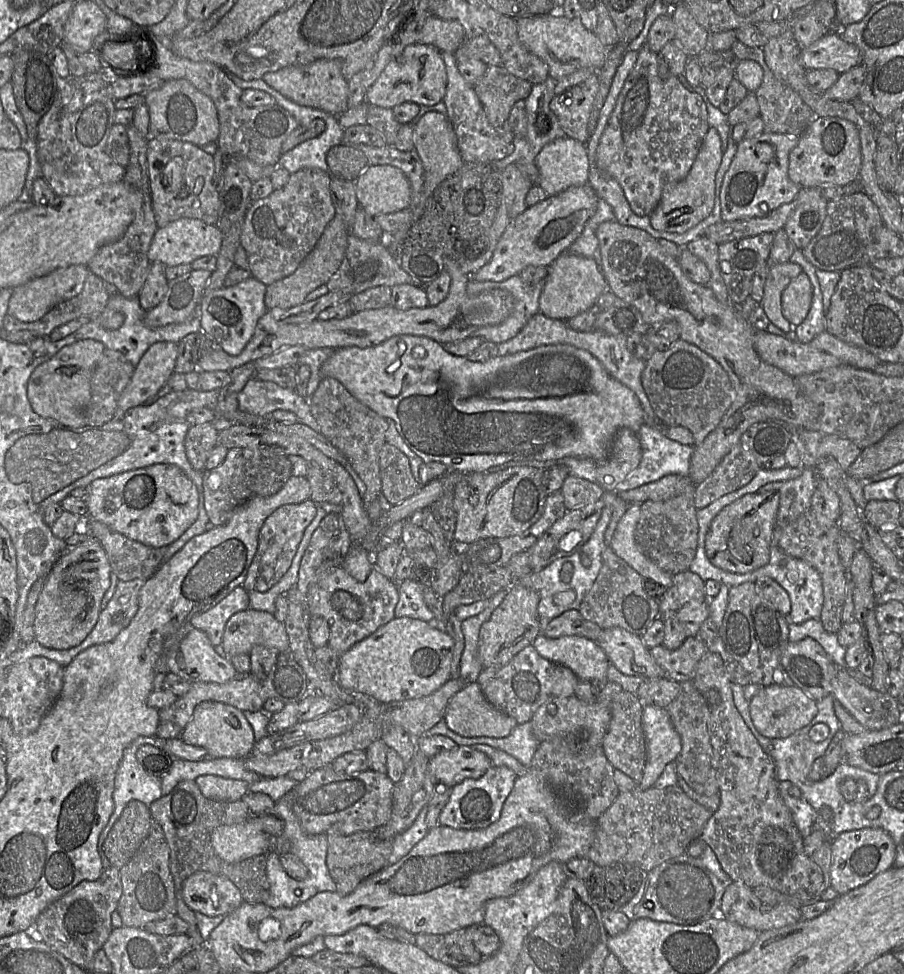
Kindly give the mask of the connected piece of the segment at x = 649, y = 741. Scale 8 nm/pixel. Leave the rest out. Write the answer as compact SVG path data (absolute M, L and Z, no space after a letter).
M644 705L642 728L646 739L646 761L643 777L637 788L651 788L665 766L675 761L681 752L681 738L665 708Z

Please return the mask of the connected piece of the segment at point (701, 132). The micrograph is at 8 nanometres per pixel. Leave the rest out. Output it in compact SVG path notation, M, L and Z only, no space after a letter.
M644 45L639 51L635 65L629 75L627 76L623 88L618 96L614 110L609 118L608 124L600 138L599 145L596 151L596 165L597 167L614 178L622 187L626 200L628 201L631 210L638 216L650 216L660 202L662 191L665 182L667 181L681 181L688 175L700 147L703 143L705 135L709 129L708 113L702 97L695 92L687 90L679 81L678 77L672 76L666 80L660 78L658 74L658 53L651 51Z

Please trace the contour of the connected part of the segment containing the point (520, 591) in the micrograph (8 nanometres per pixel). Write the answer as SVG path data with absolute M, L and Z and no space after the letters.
M515 586L507 592L488 621L481 625L478 654L483 668L501 667L518 652L532 644L541 633L538 614L539 594L527 587Z

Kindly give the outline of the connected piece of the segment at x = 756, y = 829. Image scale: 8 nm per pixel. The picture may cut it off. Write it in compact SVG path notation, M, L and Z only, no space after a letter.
M706 651L696 666L692 681L702 694L709 689L716 689L721 697L720 704L711 708L708 720L713 749L712 767L719 785L720 805L705 824L700 839L713 850L722 869L732 881L750 887L763 903L771 906L787 903L798 908L816 903L831 885L832 842L826 839L811 856L805 853L803 837L781 797L774 761L763 750L735 706L732 682L726 672L722 656L716 652Z

